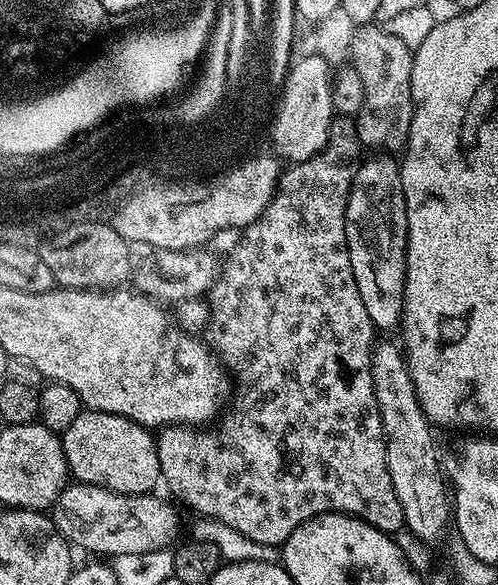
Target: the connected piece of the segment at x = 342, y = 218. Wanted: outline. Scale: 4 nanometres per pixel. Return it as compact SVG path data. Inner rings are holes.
M353 128L342 129L333 134L323 149L281 174L278 188L274 190L274 198L268 207L245 229L241 230L238 246L226 265L226 270L217 274L210 286L208 304L210 322L208 334L214 344L213 352L220 358L221 364L235 378L242 380L242 398L239 409L227 421L219 420L218 429L214 427L191 427L189 425L168 425L157 434L158 458L160 459L160 477L170 484L170 489L190 509L210 517L215 522L226 524L240 531L248 539L256 543L274 546L285 545L287 539L308 519L319 517L321 513L348 513L359 517L376 527L381 533L398 535L403 532L406 520L404 507L400 507L400 499L390 485L390 476L386 466L386 438L382 431L382 415L378 410L378 399L374 390L374 376L370 370L370 355L376 343L376 326L368 315L366 304L360 297L358 284L352 271L350 248L346 242L346 208L350 198L350 189L354 184L354 175L360 164L360 142Z

